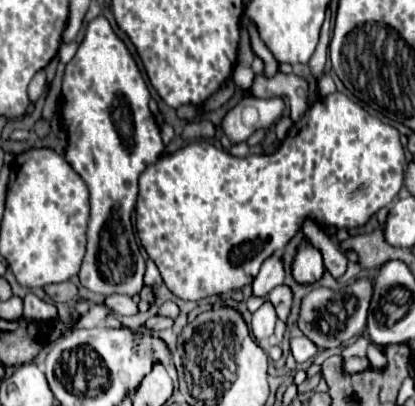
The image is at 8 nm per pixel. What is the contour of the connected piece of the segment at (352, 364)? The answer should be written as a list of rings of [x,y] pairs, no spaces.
[[[349,357],[343,358],[343,372],[345,374],[359,373],[370,367],[370,362],[367,357]]]

